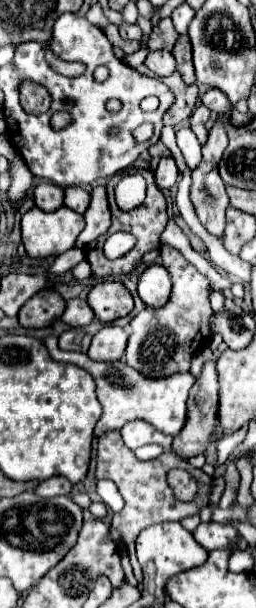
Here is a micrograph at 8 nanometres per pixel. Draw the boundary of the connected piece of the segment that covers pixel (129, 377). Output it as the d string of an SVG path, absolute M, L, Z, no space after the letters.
M55 336L43 338L43 344L49 350L53 360L77 364L77 366L85 368L87 372L91 372L91 376L95 378L97 400L103 408L103 414L95 426L95 436L101 436L107 430L121 430L123 424L133 418L143 418L143 420L151 422L157 430L171 434L171 436L179 434L179 430L185 426L187 394L189 394L191 386L195 384L193 374L185 372L185 374L173 374L171 378L149 380L149 378L143 378L137 370L131 370L123 360L119 360L119 362L93 362L83 352L63 352L63 350L59 350Z

